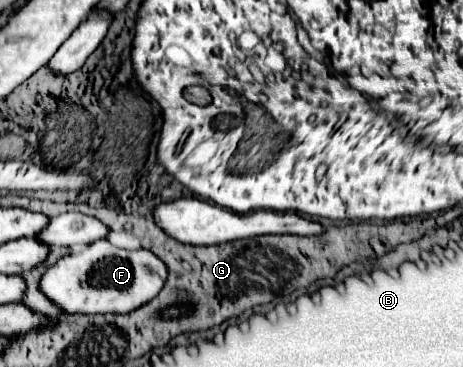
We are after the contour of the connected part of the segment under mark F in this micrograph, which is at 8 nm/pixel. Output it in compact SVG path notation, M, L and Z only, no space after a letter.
M107 240L59 258L39 280L39 290L65 314L129 314L153 300L167 280L165 264L149 250L121 250Z

